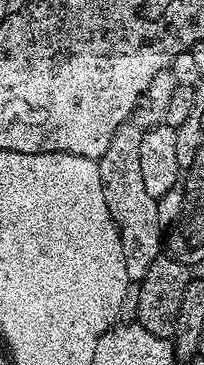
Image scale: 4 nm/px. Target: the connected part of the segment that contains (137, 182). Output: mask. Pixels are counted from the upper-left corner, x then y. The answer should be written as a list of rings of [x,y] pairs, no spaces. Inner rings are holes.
[[[127,122],[120,125],[112,134],[112,140],[108,142],[108,148],[104,150],[104,154],[97,159],[100,182],[104,186],[104,202],[108,202],[108,210],[118,227],[120,246],[124,246],[124,266],[128,266],[128,278],[131,282],[142,281],[144,274],[148,272],[148,266],[164,252],[162,227],[158,217],[158,200],[152,194],[148,194],[148,190],[144,186],[144,178],[140,175],[140,138],[142,133],[143,129],[139,128],[137,123]]]

